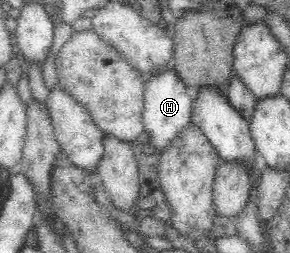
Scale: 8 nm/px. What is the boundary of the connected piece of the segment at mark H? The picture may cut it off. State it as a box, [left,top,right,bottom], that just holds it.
[142,67,194,154]

